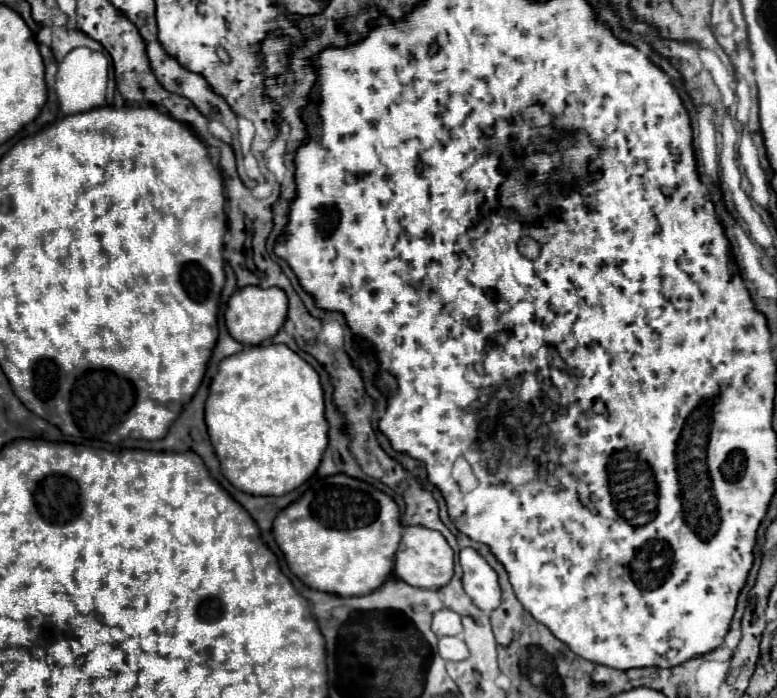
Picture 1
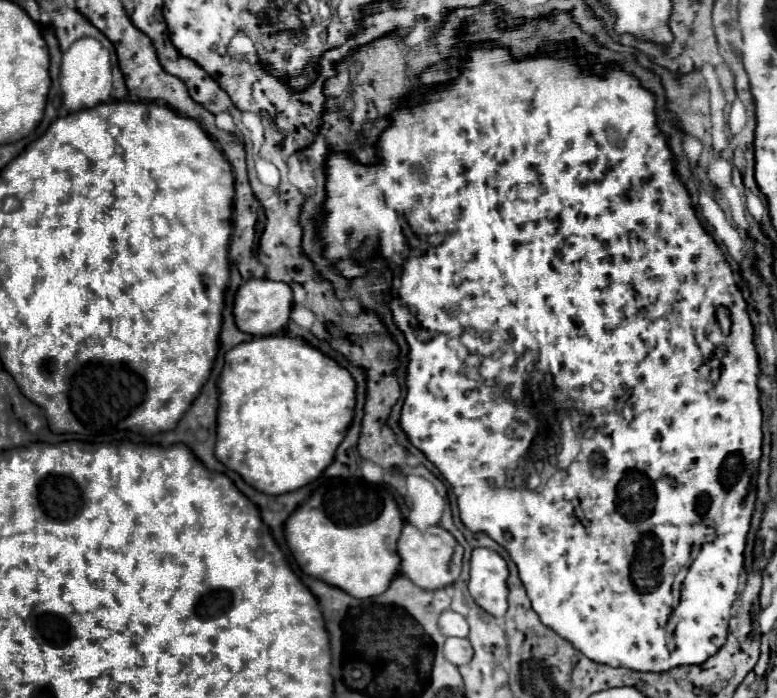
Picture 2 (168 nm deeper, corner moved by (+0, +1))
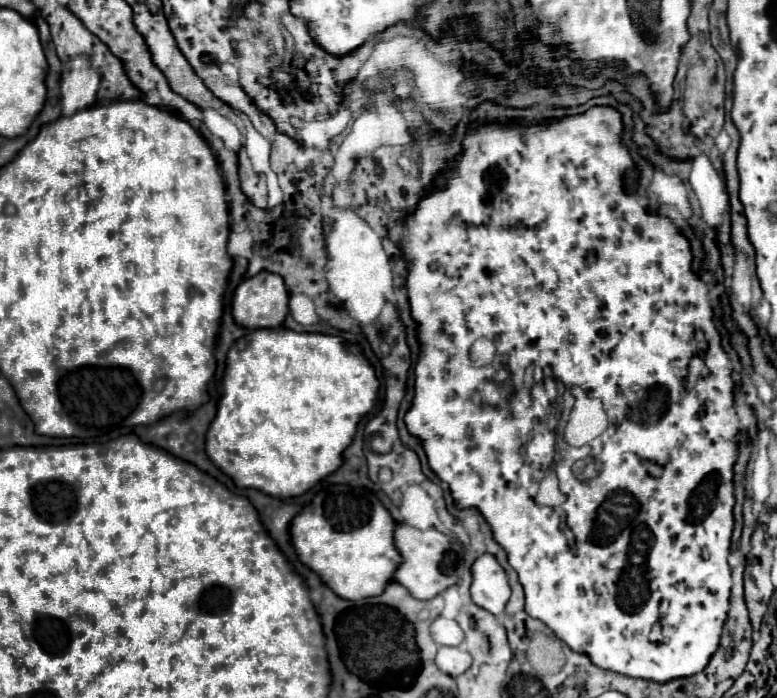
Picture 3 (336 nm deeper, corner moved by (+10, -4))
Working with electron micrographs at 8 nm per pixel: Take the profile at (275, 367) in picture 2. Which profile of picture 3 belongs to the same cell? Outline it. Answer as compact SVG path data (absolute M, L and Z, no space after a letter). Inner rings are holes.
M274 328L274 330L252 330L236 344L230 348L226 356L226 368L224 368L224 378L222 378L222 398L218 402L216 416L206 432L206 454L210 460L224 472L228 474L236 486L240 488L256 488L264 494L276 496L276 498L292 498L300 496L306 490L310 490L318 480L326 478L332 474L340 464L342 464L342 450L352 442L352 436L356 432L356 424L360 418L372 410L376 396L378 396L378 378L374 374L374 368L366 362L362 356L360 348L356 346L346 346L338 336L324 336L324 334L306 334L306 332L292 332L288 328Z

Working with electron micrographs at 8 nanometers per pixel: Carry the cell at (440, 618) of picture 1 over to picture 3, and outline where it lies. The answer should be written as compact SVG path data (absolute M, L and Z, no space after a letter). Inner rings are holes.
M438 616L432 626L430 626L430 634L434 638L436 644L440 646L458 646L464 638L464 632L460 630L458 622L454 620L448 620L444 616Z

